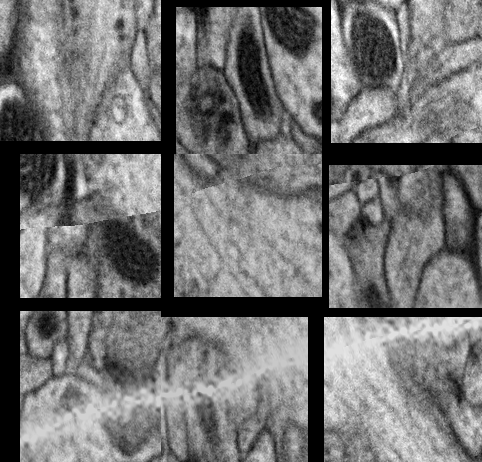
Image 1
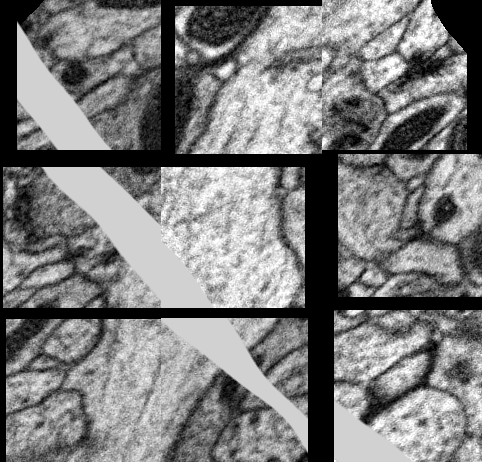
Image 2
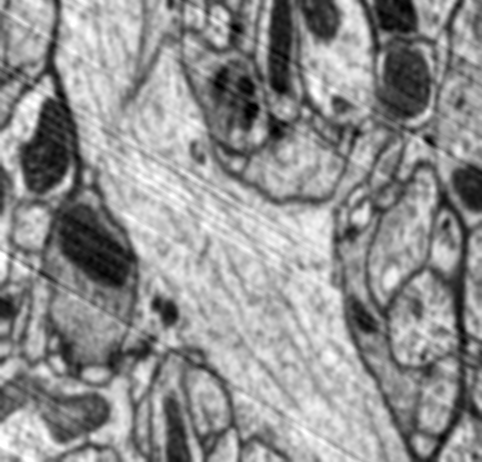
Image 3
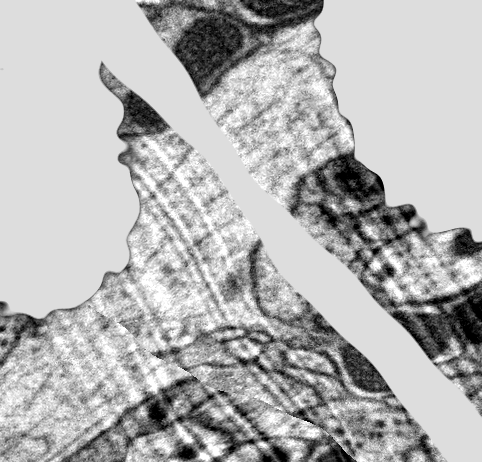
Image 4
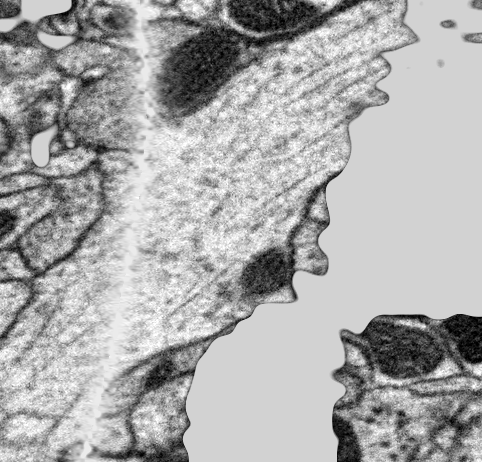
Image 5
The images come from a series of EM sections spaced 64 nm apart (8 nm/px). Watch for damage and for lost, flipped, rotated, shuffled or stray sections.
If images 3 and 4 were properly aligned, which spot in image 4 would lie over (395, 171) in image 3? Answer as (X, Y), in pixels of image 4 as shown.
(299, 369)

